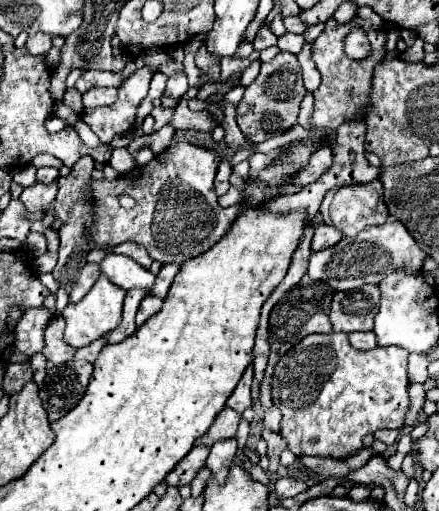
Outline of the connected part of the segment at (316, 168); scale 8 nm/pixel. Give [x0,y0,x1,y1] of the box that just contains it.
[289,146,333,186]

